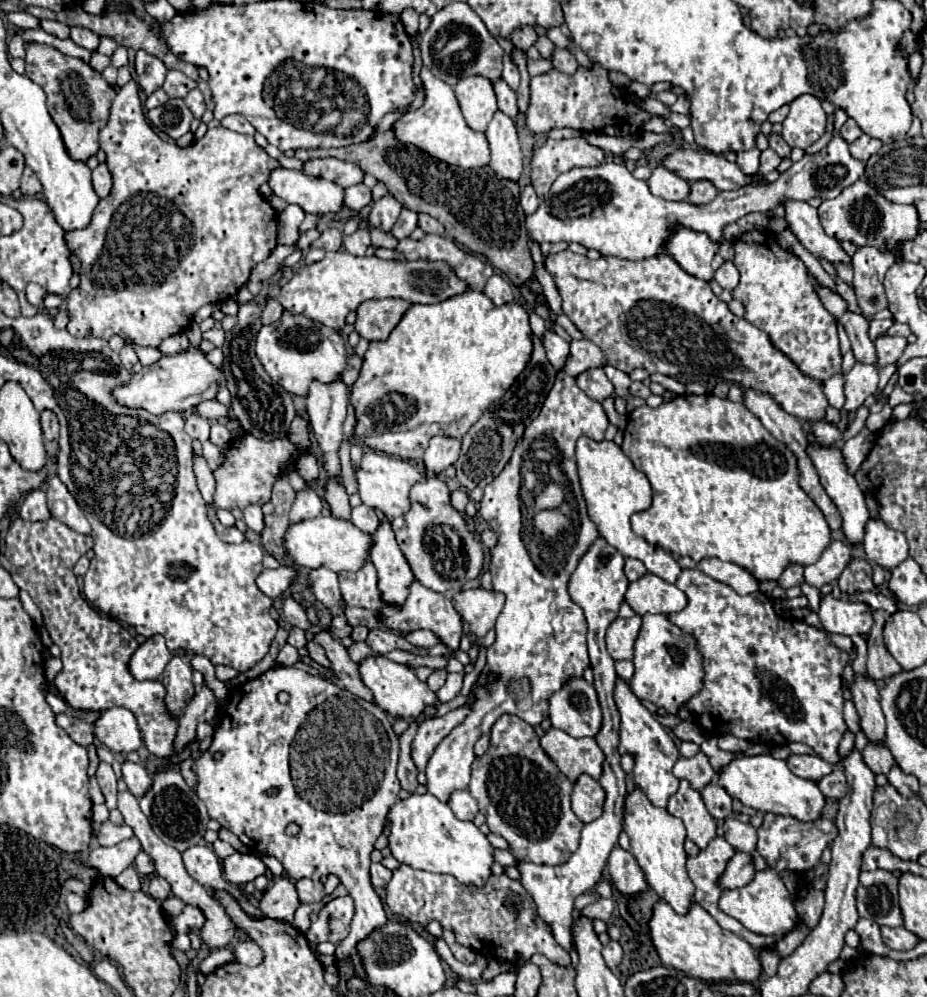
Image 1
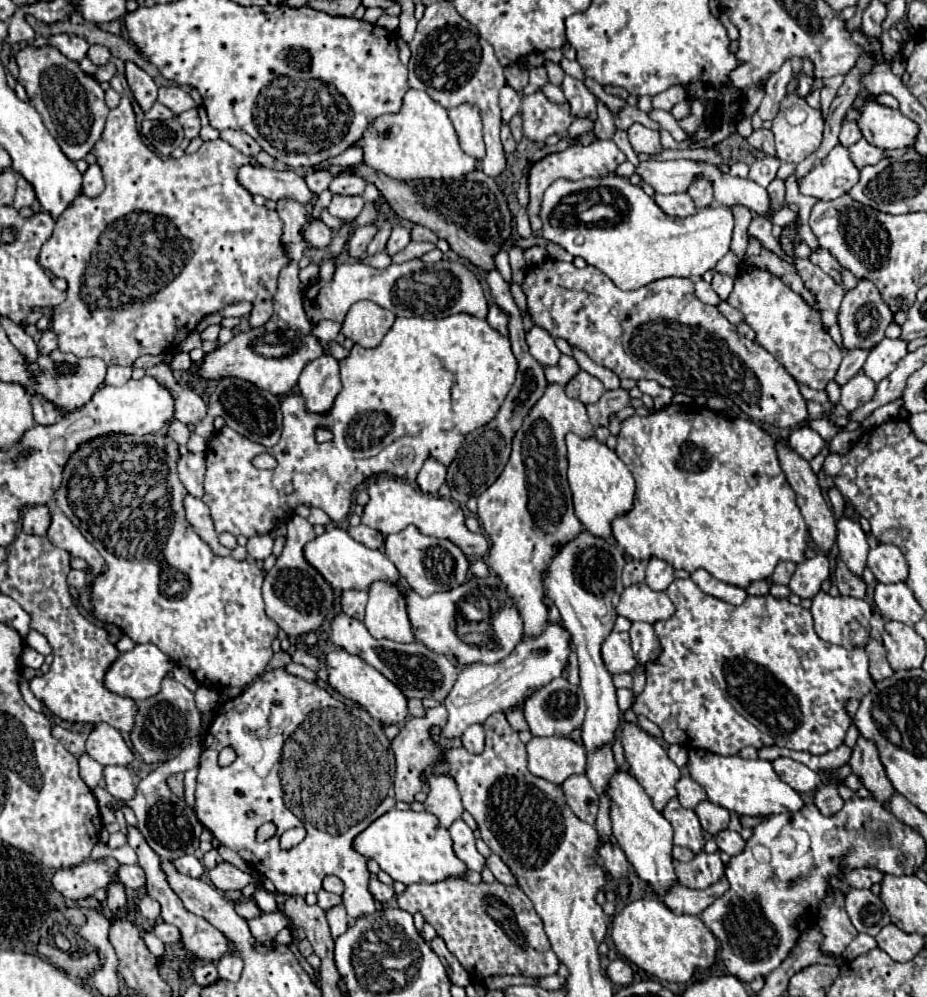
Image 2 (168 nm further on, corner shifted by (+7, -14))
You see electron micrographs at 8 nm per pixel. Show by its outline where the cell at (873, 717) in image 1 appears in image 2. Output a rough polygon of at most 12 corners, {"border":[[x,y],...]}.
{"border":[[859,736],[849,764],[887,804],[893,786],[875,742]]}

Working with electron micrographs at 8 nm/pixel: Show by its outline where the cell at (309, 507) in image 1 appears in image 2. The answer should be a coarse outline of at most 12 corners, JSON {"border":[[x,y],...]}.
{"border":[[291,516],[265,574],[265,612],[289,636],[335,614],[333,588],[303,546],[313,526]]}

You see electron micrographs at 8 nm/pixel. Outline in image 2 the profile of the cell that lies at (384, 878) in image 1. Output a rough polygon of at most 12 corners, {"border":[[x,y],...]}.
{"border":[[371,878],[369,890],[381,904],[393,900],[393,886]]}

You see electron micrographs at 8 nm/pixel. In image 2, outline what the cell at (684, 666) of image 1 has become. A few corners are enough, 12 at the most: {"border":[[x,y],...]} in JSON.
{"border":[[633,622],[629,636],[637,664],[659,660],[651,624]]}

